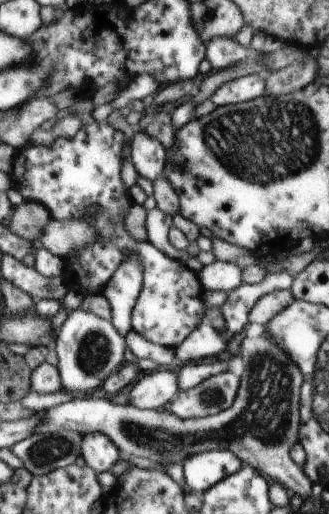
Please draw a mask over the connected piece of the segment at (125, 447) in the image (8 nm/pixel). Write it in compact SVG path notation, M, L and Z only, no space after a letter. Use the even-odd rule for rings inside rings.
M264 330L256 338L244 338L239 356L244 370L239 386L228 409L206 417L180 419L165 409L138 409L133 405L117 406L103 398L74 398L46 411L36 433L64 430L105 435L117 450L126 456L146 458L154 464L182 464L190 456L210 451L228 450L242 464L250 466L262 476L269 476L294 495L308 498L312 482L290 460L288 452L296 442L298 431L298 386L302 374L296 363L276 347L269 332Z

